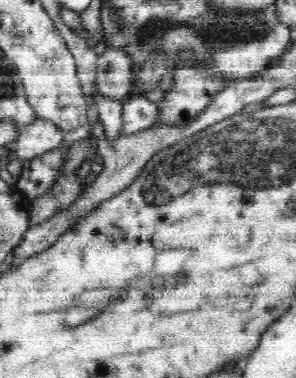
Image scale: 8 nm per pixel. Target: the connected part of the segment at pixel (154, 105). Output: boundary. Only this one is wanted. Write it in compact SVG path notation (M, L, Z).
M132 95L122 103L124 127L120 134L127 136L154 126L159 118L161 107L158 102L149 101L141 95Z

